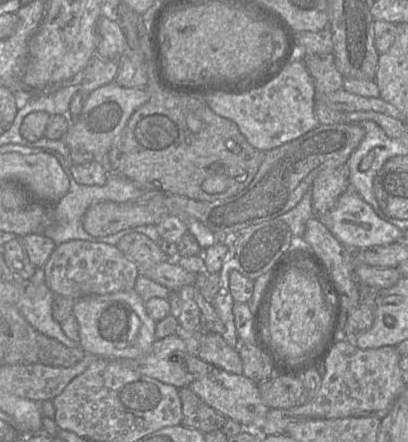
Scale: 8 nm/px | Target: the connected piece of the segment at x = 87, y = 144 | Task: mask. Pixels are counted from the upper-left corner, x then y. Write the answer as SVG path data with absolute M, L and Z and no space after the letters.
M111 82L94 90L80 115L70 121L70 127L63 140L70 149L84 150L93 155L108 155L112 143L126 127L132 114L150 98L147 87L125 88Z

